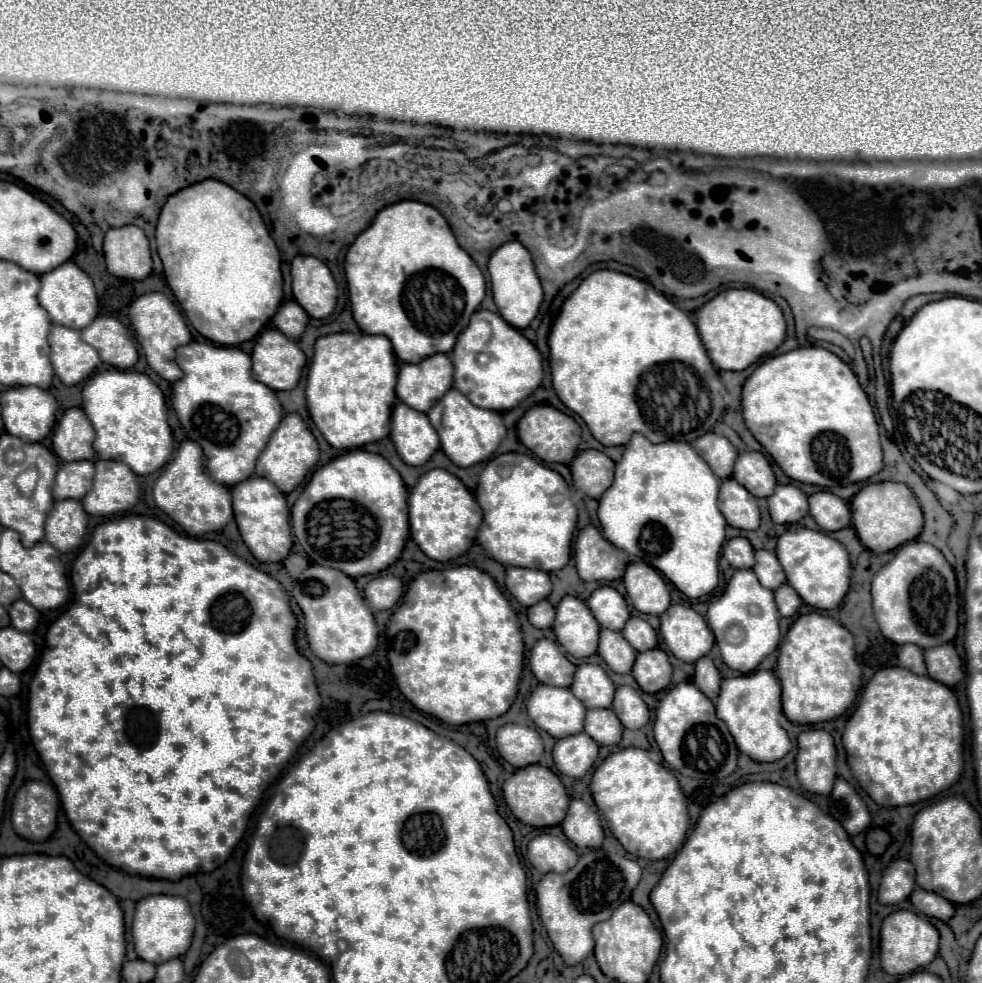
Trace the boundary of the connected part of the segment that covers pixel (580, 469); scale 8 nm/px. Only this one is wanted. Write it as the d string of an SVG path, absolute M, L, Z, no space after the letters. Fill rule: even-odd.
M581 451L571 463L573 485L585 495L599 499L613 483L615 463L601 451Z

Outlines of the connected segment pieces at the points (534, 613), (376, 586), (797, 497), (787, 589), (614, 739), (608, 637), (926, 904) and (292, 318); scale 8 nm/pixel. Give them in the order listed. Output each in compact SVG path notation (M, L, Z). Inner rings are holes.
M545 599L529 609L529 621L537 629L549 629L555 619L555 607Z
M381 575L367 583L365 587L365 599L375 611L391 609L399 597L403 595L403 585L393 575Z
M777 485L775 493L767 499L773 523L797 523L809 513L807 495L795 485Z
M785 583L775 591L775 603L783 617L793 617L801 605L801 597L797 595L797 591L793 591L791 585Z
M589 709L585 717L585 733L599 745L617 745L623 725L613 709Z
M603 629L601 639L599 639L599 655L609 665L611 671L631 673L637 651L633 647L629 647L627 639L621 633Z
M915 889L911 895L911 903L915 905L915 909L927 917L935 917L941 921L949 921L955 913L955 905L949 903L945 897L925 891L925 889Z
M295 301L283 303L277 311L277 315L273 317L273 327L279 329L289 339L299 339L307 327L307 323L309 323L309 315L305 315L301 305Z

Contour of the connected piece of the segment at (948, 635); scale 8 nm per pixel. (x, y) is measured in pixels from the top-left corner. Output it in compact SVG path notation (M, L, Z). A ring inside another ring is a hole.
M909 541L895 551L895 557L873 577L873 613L881 633L897 643L913 643L923 649L949 643L959 629L957 581L951 565L929 543Z

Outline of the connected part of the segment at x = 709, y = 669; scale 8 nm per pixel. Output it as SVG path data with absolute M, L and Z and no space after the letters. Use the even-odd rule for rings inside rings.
M701 657L695 663L695 677L693 677L695 685L711 699L715 701L719 695L719 685L721 685L721 675L715 667L715 663L711 661L711 657Z

